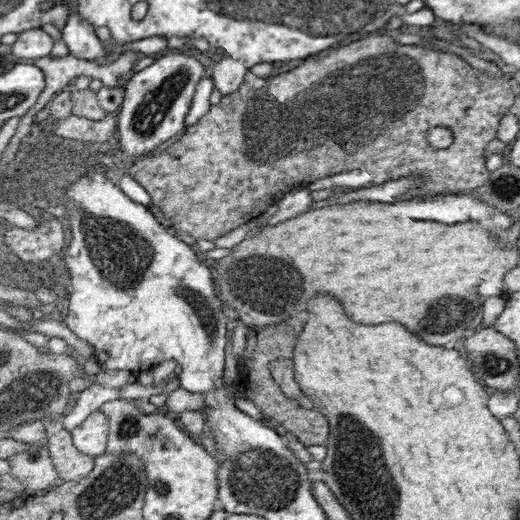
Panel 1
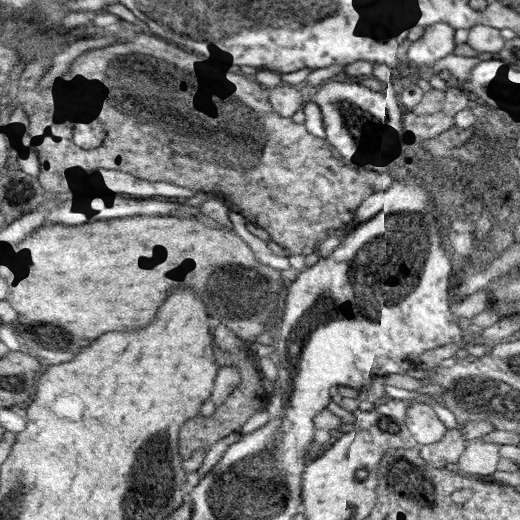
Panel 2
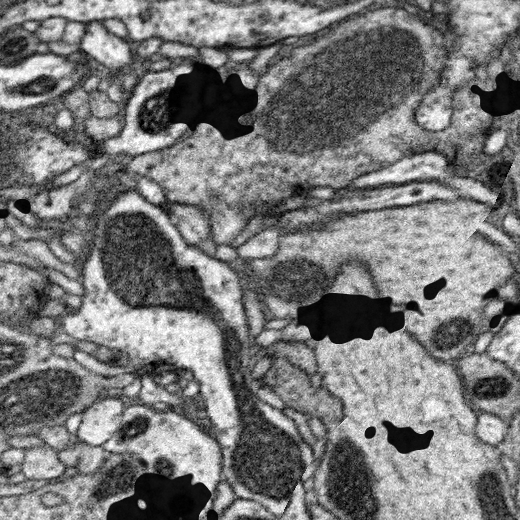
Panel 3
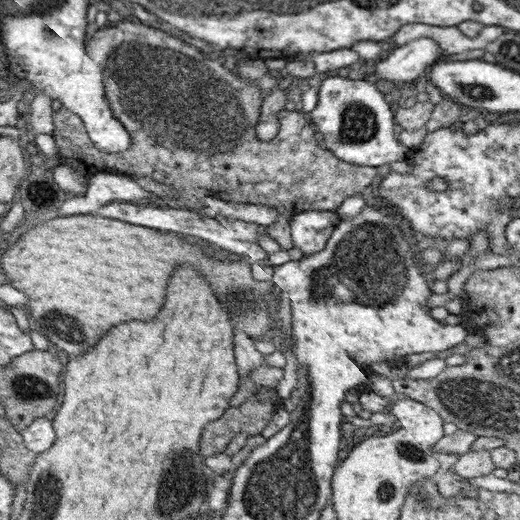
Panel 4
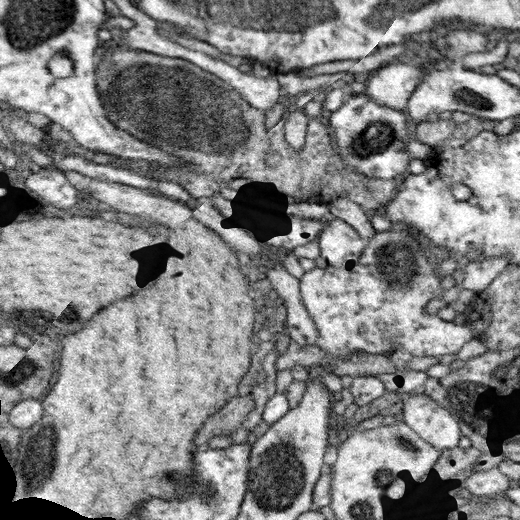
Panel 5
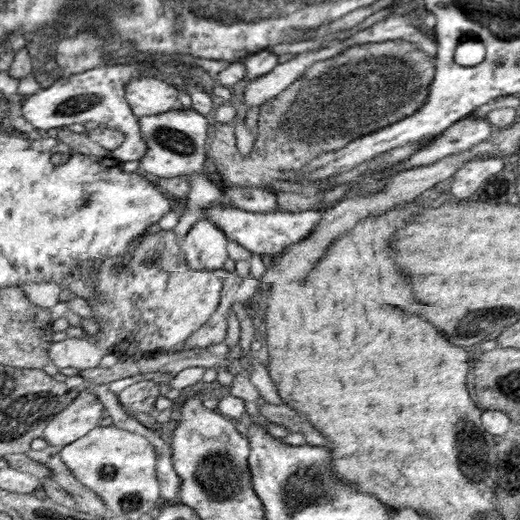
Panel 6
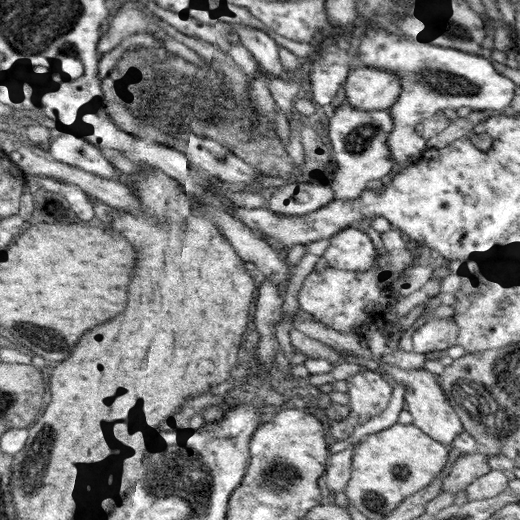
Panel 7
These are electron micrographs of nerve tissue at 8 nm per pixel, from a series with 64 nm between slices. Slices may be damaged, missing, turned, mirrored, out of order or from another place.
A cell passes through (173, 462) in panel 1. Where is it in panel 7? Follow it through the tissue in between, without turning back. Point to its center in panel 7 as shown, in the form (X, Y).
(387, 468)

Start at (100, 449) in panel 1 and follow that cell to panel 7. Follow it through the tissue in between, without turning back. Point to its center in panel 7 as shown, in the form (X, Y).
(432, 412)

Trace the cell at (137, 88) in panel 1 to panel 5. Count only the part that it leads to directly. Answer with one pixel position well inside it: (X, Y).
(373, 137)

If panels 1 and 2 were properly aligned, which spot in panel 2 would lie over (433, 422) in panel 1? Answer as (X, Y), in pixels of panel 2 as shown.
(80, 431)

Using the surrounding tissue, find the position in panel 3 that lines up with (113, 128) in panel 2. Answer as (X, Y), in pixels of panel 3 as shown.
(415, 109)

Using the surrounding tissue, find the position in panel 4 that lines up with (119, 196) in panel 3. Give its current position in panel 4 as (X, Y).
(387, 204)

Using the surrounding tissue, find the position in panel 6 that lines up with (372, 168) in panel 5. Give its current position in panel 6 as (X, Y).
(174, 163)

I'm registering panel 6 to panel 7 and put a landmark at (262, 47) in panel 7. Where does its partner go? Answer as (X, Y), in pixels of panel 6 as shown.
(260, 65)

